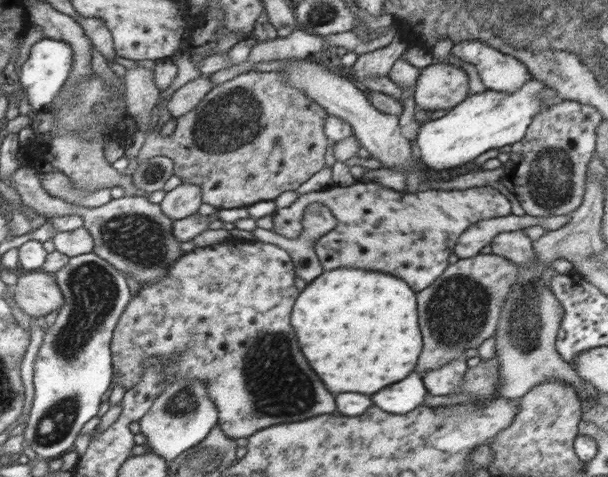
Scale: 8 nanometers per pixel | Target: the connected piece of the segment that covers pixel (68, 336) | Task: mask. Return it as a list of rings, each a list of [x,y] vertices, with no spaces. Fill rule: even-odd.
[[[94,253],[76,255],[70,257],[68,263],[58,272],[54,273],[56,283],[65,297],[65,303],[58,309],[54,323],[44,330],[43,342],[39,347],[34,362],[34,398],[30,410],[30,417],[24,434],[28,445],[36,453],[37,457],[48,459],[56,458],[60,453],[72,447],[72,441],[76,439],[80,427],[96,415],[102,393],[110,387],[112,381],[112,369],[110,369],[110,333],[114,329],[114,323],[118,315],[124,311],[126,303],[130,301],[128,287],[110,262],[98,257]]]

